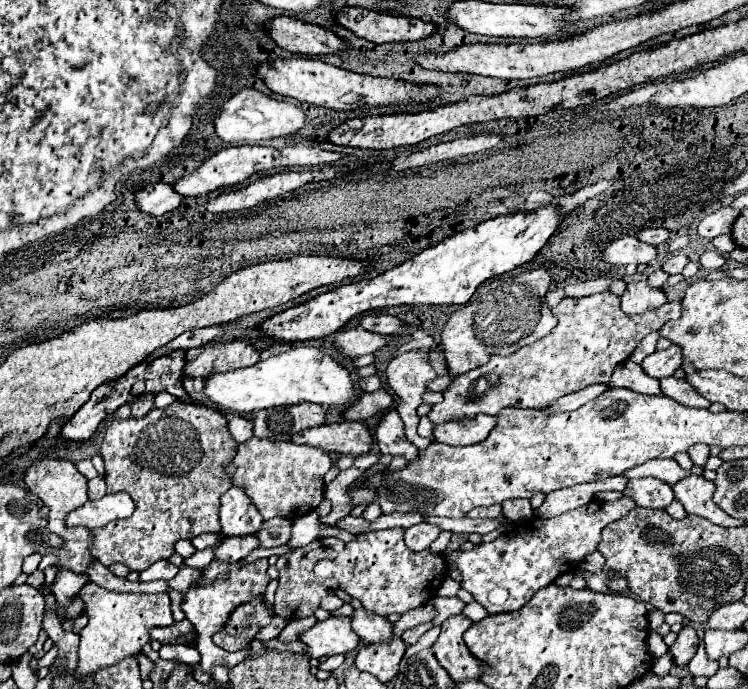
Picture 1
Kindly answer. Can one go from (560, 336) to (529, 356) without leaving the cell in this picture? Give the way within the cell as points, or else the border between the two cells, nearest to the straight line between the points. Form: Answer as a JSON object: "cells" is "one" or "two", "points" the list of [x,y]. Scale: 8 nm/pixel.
{"cells":"one","points":[[538,359]]}

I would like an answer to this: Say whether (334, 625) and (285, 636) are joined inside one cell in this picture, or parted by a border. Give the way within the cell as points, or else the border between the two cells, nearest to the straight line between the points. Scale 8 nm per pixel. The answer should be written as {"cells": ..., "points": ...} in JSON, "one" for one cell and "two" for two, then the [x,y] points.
{"cells":"two","points":[[299,640],[299,634],[303,634],[305,630],[309,630],[311,626],[315,625],[315,622],[318,622]]}

